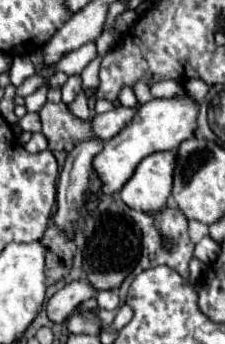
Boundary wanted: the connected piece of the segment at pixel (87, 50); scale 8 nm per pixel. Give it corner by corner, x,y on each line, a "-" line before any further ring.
86,43
82,45
78,51
72,51
70,55
66,55
66,59
62,59
62,63
58,63
58,67
54,67
54,71
36,71
40,77
50,77
54,75
58,69
68,67
68,75
80,75
84,71
84,67
96,59
96,45
94,43

